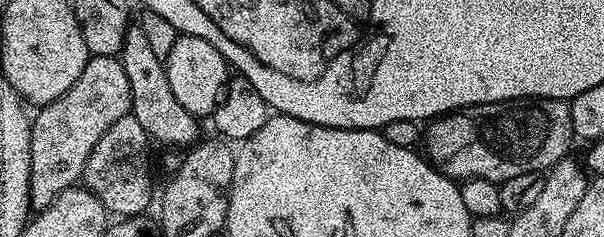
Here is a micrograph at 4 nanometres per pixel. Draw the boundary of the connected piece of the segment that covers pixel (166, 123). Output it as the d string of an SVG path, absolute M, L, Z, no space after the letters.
M137 24L128 25L123 41L123 49L117 55L125 68L125 76L129 76L129 92L131 93L131 114L141 124L148 138L160 142L163 146L190 147L200 137L200 119L185 112L181 108L177 96L173 96L173 88L169 88L169 76L164 59L158 58L145 37L145 32Z

